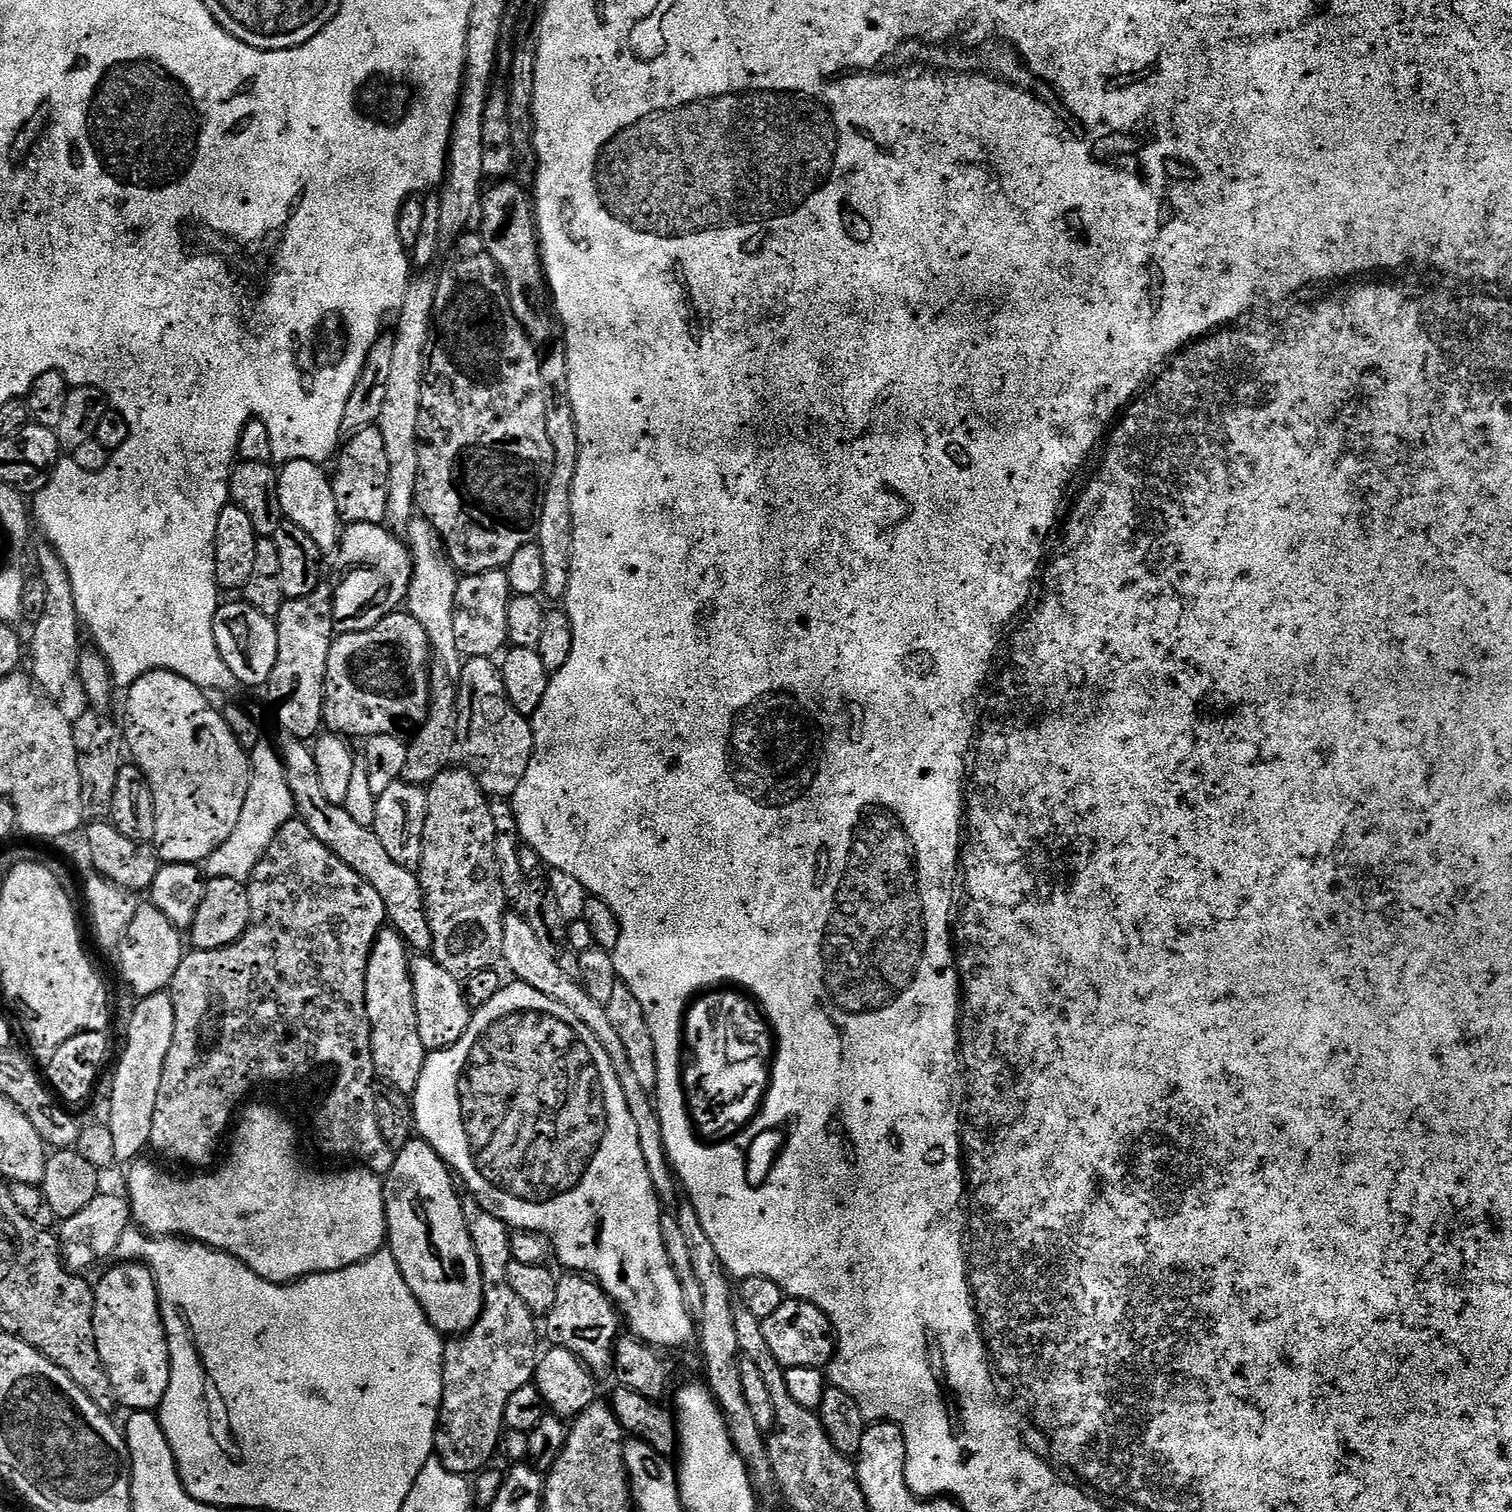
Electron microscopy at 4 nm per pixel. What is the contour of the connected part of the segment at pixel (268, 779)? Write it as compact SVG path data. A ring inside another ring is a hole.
M262 740L249 753L249 768L251 770L250 786L247 787L246 800L243 802L242 813L241 817L238 818L238 824L234 828L234 832L230 838L214 854L208 856L208 859L204 862L205 873L210 878L230 877L243 881L249 879L258 862L268 852L273 839L284 828L285 824L289 823L295 817L296 807L293 800L293 792L289 788L288 775L285 772L284 763L281 762L279 751L273 745L271 747L268 741Z

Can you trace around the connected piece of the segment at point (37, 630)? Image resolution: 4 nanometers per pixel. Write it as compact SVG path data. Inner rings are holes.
M47 550L38 556L38 575L46 584L46 607L42 612L42 618L33 625L34 636L32 648L30 644L30 656L32 652L31 675L45 693L57 694L64 692L71 686L72 680L77 679L80 670L80 632L82 633L82 621L77 610L77 602L74 601L74 588L70 580L70 574L65 562L54 550Z

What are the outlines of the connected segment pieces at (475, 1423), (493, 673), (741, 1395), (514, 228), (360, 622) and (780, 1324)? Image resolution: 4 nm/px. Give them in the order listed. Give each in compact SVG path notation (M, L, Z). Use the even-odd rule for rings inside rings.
M465 1195L462 1203L472 1241L478 1250L478 1258L484 1265L484 1309L469 1332L447 1341L444 1350L444 1393L440 1403L434 1452L450 1471L457 1472L459 1476L468 1476L487 1469L493 1463L492 1455L500 1444L500 1435L506 1432L506 1402L510 1402L510 1394L514 1394L514 1390L522 1390L522 1386L535 1381L536 1362L542 1355L542 1347L540 1348L540 1336L536 1333L537 1317L508 1281L508 1267L514 1263L513 1233L477 1197Z
M469 655L463 661L462 674L472 687L472 725L469 728L467 725L463 733L462 752L472 759L471 767L485 793L496 798L511 797L530 766L534 750L531 719L512 704L501 669L493 657Z
M679 1205L677 1207L679 1216L676 1223L682 1230L691 1252L692 1268L702 1288L704 1300L703 1312L700 1315L700 1343L706 1358L706 1382L715 1394L724 1415L728 1419L728 1431L736 1449L748 1464L748 1469L757 1483L768 1483L773 1481L773 1464L769 1456L767 1439L761 1431L757 1422L754 1421L748 1404L746 1404L745 1391L742 1390L740 1370L740 1343L738 1342L737 1326L740 1323L734 1310L734 1288L731 1288L729 1278L723 1262L718 1258L714 1244L710 1242L709 1236L701 1226L700 1218L696 1209L691 1205Z
M500 178L493 184L496 185L493 188L491 185L482 196L482 207L478 212L478 224L480 220L481 228L479 228L479 231L483 235L486 250L490 250L490 258L494 258L494 262L504 276L506 291L512 302L514 314L526 330L526 334L531 338L532 343L537 346L543 346L552 336L554 308L550 303L548 276L544 273L544 257L540 251L540 237L536 230L534 200L530 195L529 189L516 178Z
M383 523L378 524L348 524L340 537L338 560L344 563L344 577L340 585L335 585L332 598L332 617L340 632L357 632L368 630L382 618L397 611L408 599L408 587L412 578L412 555L403 539L400 540L392 532L384 529Z
M785 1299L782 1306L778 1306L778 1310L774 1310L774 1314L770 1314L770 1318L763 1320L764 1333L766 1334L766 1343L770 1345L770 1350L774 1354L774 1358L778 1361L781 1368L787 1370L797 1368L798 1366L810 1366L811 1368L824 1368L831 1365L836 1359L836 1327L832 1325L832 1319L816 1304L812 1304L808 1300Z

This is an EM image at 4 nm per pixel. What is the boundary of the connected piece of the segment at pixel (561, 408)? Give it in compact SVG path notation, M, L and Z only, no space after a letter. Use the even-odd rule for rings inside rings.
M557 344L550 354L543 357L541 363L543 374L543 384L548 389L546 392L546 420L547 433L551 438L551 444L555 450L554 470L551 472L550 485L547 486L546 498L543 500L542 518L539 520L539 530L537 532L537 543L543 554L543 562L546 567L546 582L544 583L545 593L552 594L556 598L563 599L569 588L569 578L572 576L573 558L573 504L572 492L573 481L577 474L578 446L577 424L574 418L573 403L570 402L569 388L569 366L567 349L562 344Z

